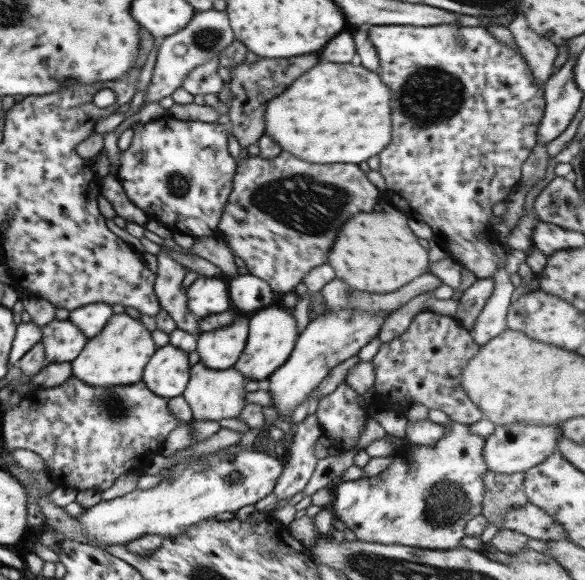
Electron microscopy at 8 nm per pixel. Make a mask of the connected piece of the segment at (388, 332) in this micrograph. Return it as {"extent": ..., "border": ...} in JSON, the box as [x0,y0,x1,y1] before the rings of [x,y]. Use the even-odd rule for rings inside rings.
{"extent":[377,290,432,343],"border":[[[432,290],[417,295],[401,305],[397,310],[389,313],[382,322],[377,336],[380,338],[380,343],[389,342],[398,334],[407,331],[410,320],[425,309],[424,302],[432,296]]]}

